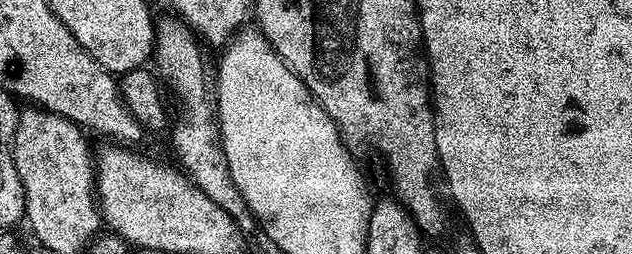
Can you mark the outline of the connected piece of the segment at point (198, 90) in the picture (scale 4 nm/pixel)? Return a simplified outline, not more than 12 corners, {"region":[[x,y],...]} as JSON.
{"region":[[179,16],[155,23],[155,69],[180,111],[179,169],[252,236],[220,141],[205,47]]}

